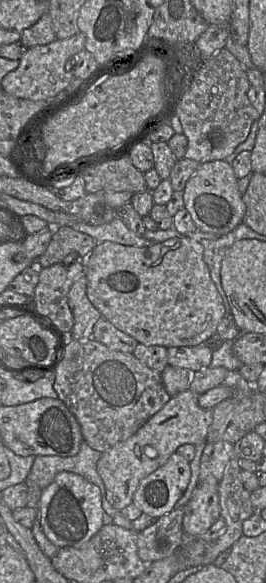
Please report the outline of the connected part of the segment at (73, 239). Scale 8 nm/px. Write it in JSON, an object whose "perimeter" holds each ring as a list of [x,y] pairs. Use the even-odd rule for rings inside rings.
{"perimeter":[[[70,226],[53,228],[53,236],[46,251],[37,258],[39,268],[62,263],[65,258],[85,260],[97,245],[96,240]]]}

